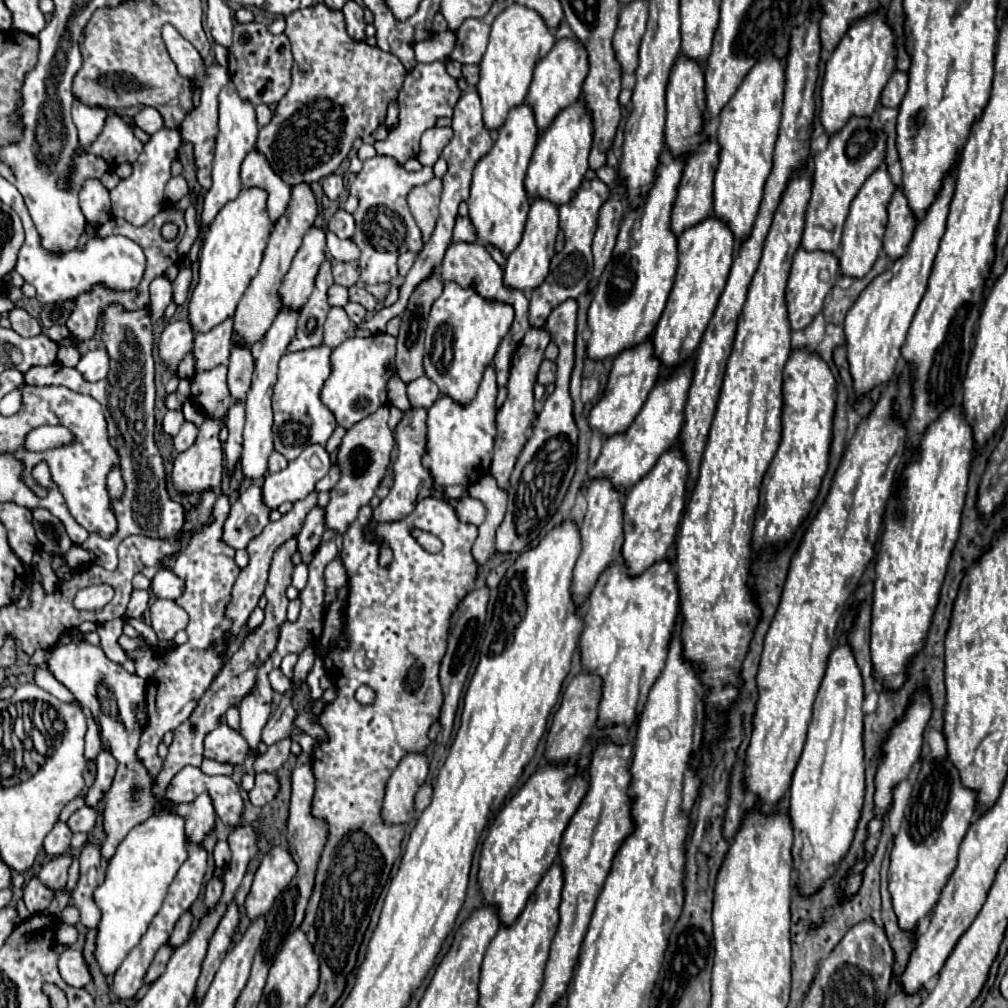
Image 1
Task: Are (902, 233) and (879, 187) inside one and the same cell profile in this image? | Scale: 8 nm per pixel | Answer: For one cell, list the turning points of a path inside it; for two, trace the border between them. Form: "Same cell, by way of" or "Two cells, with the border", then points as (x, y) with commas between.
Two cells, with the border (882, 252), (885, 228), (888, 224), (887, 208), (889, 202), (891, 201), (892, 195), (894, 194), (895, 187)

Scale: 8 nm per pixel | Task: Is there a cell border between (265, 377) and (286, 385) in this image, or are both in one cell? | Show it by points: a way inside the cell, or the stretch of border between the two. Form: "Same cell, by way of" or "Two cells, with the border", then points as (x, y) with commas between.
Two cells, with the border (275, 450), (273, 442), (273, 388), (274, 385), (276, 385), (277, 381), (280, 359), (282, 359), (282, 357), (284, 357), (284, 355), (287, 352)

